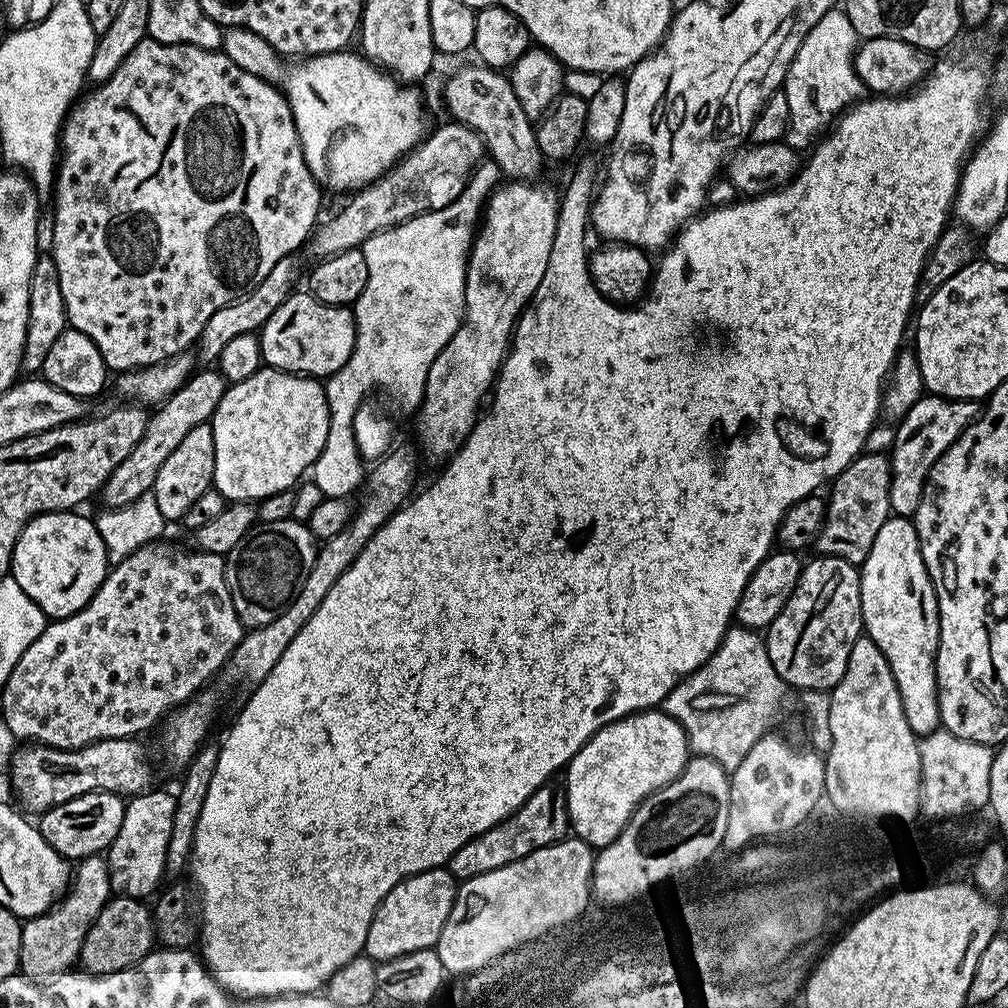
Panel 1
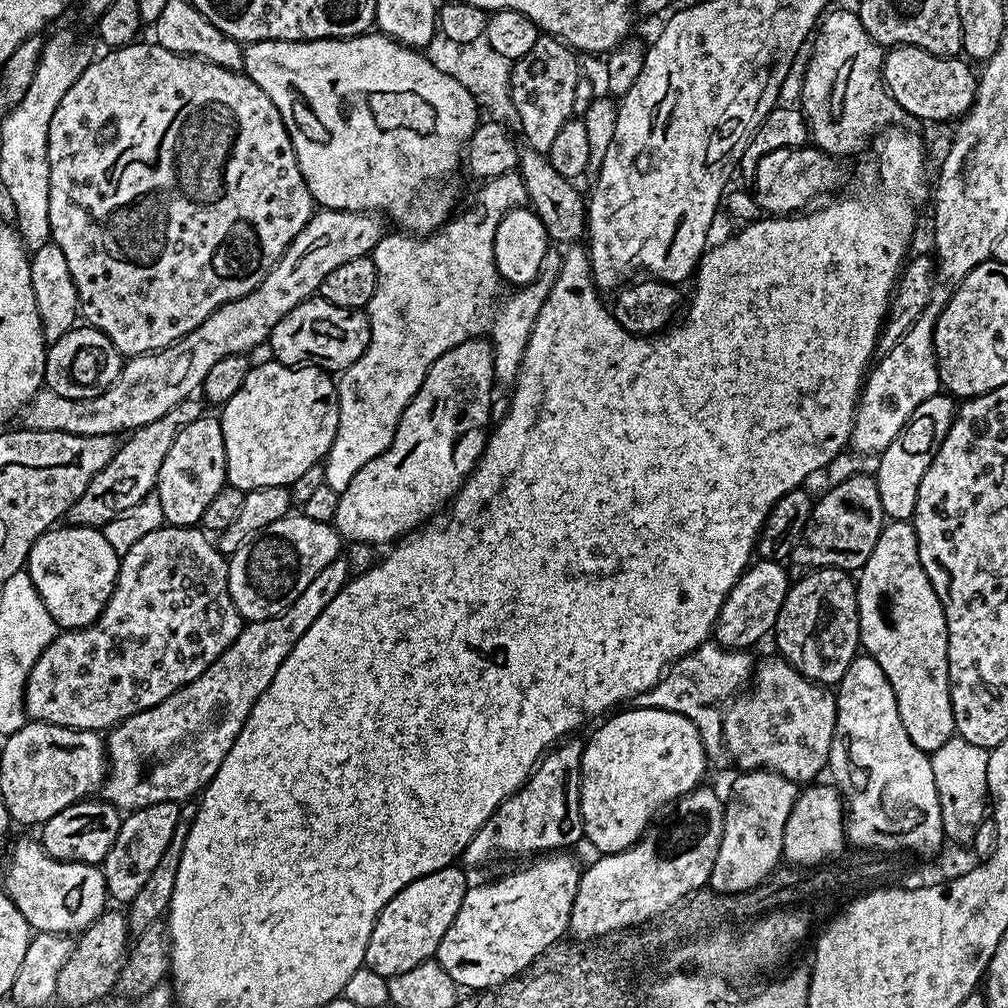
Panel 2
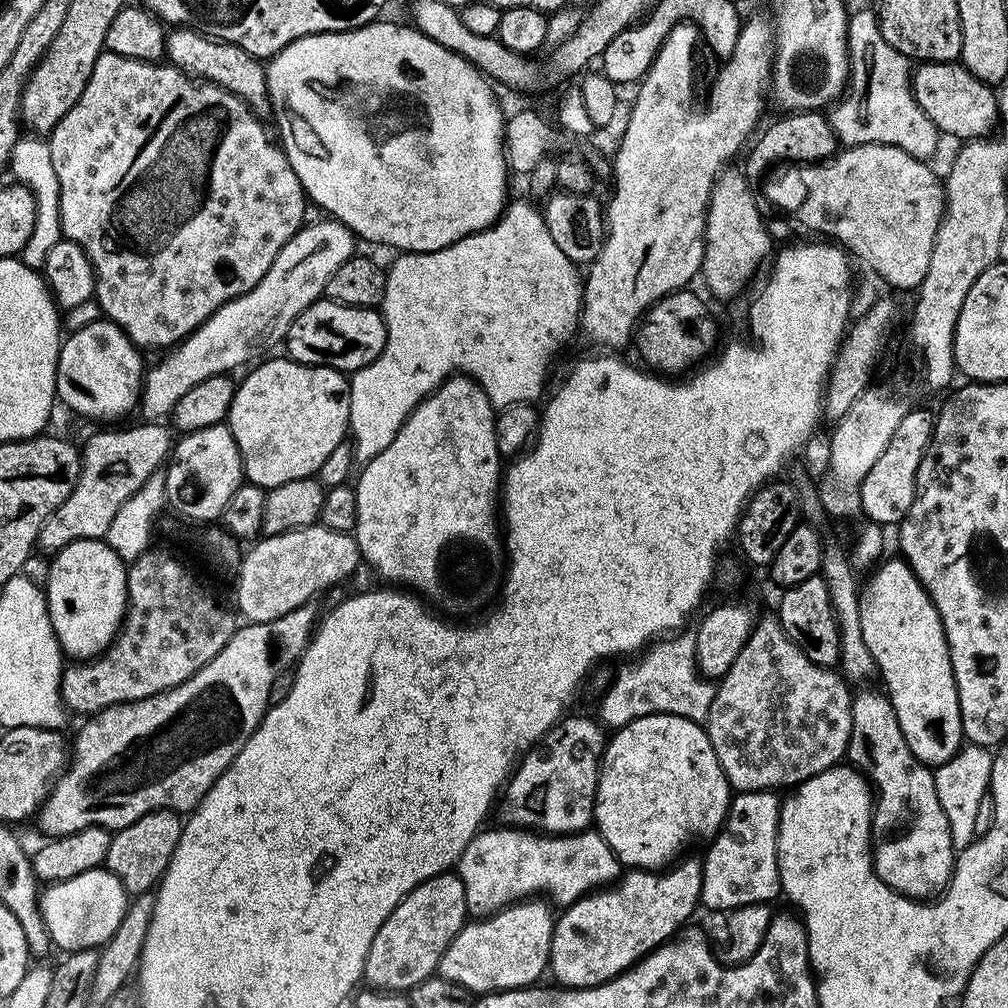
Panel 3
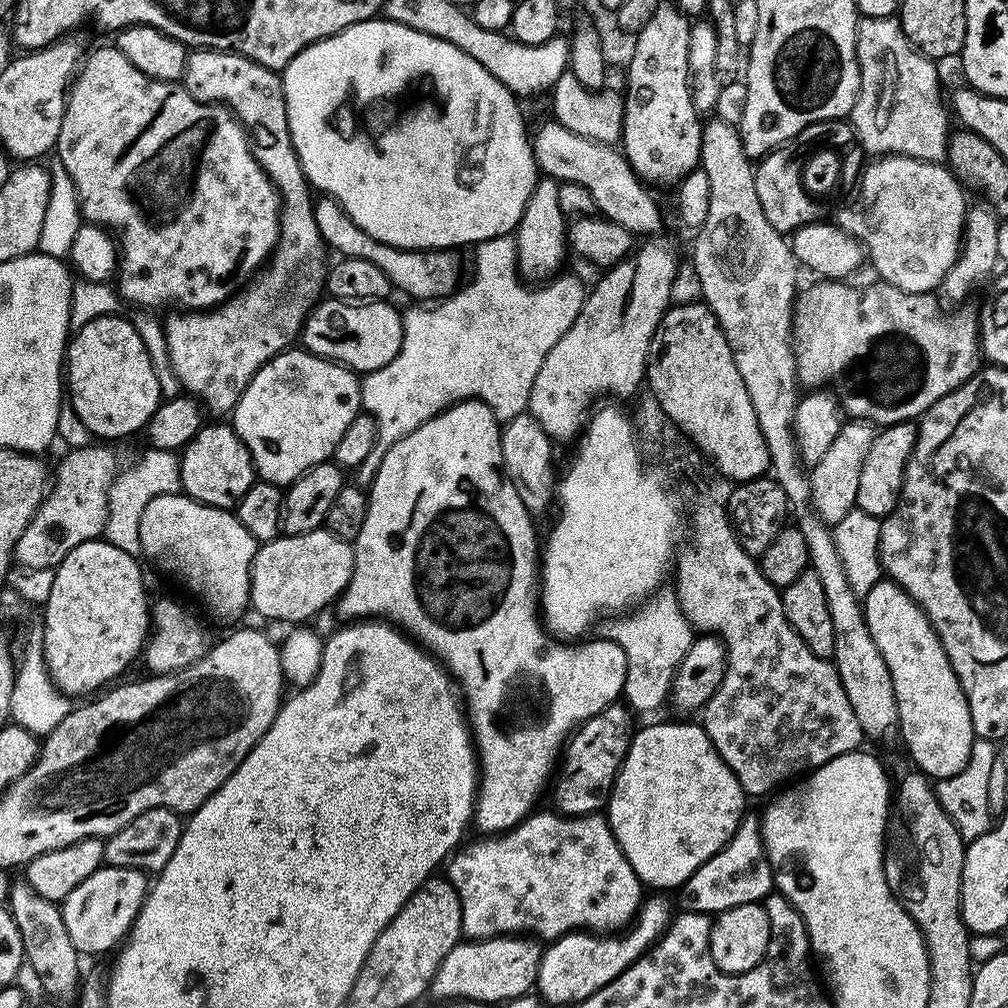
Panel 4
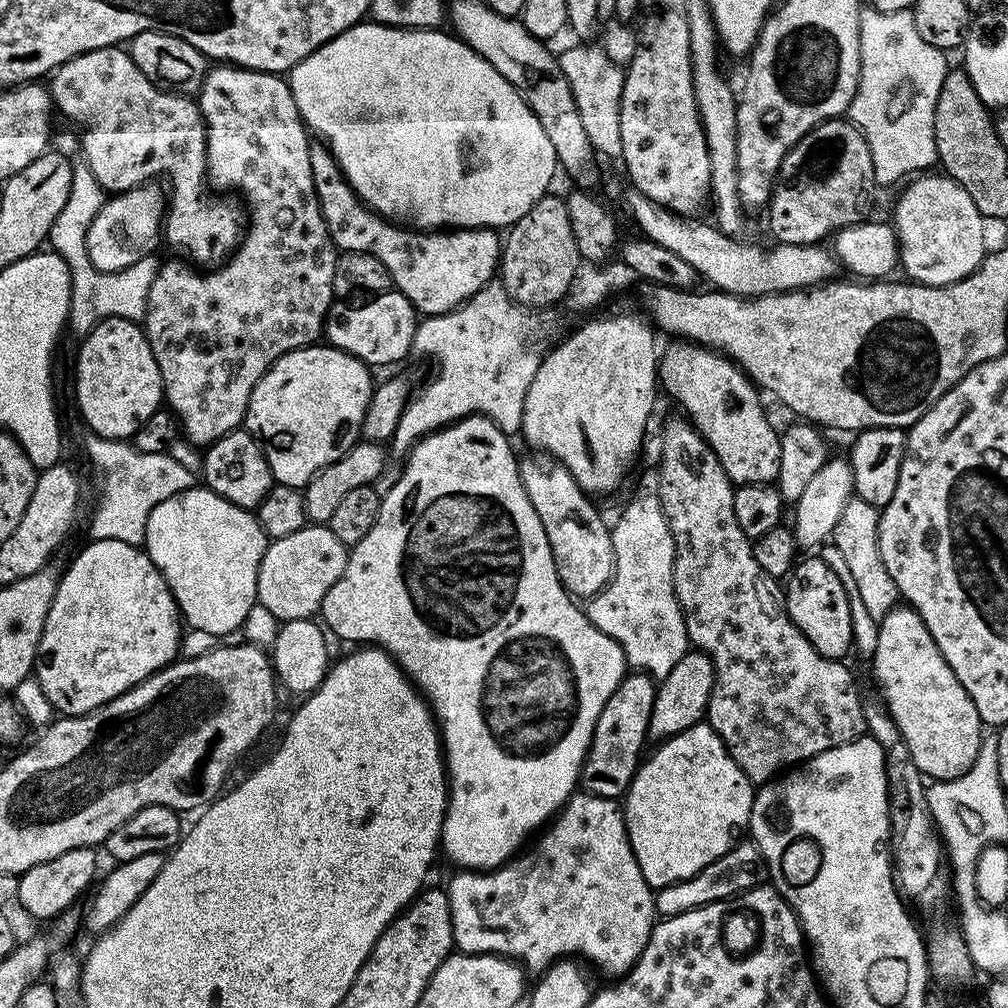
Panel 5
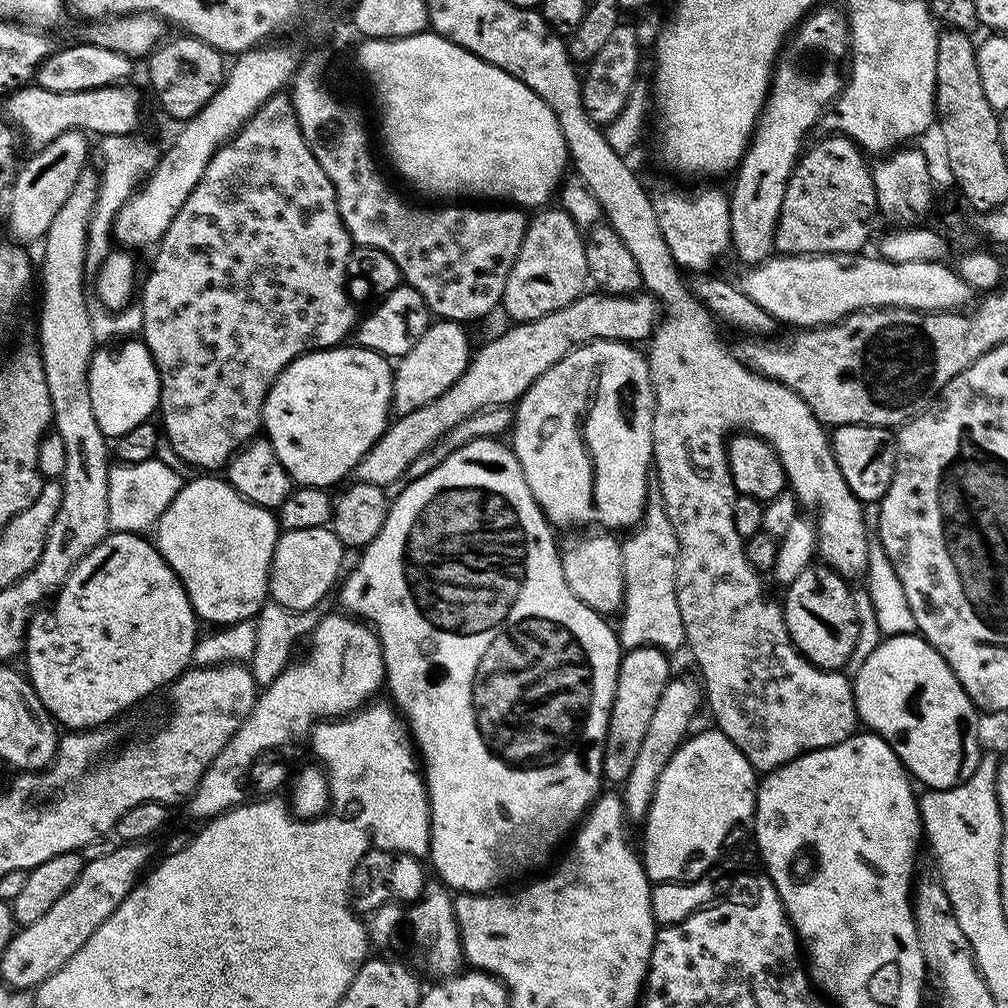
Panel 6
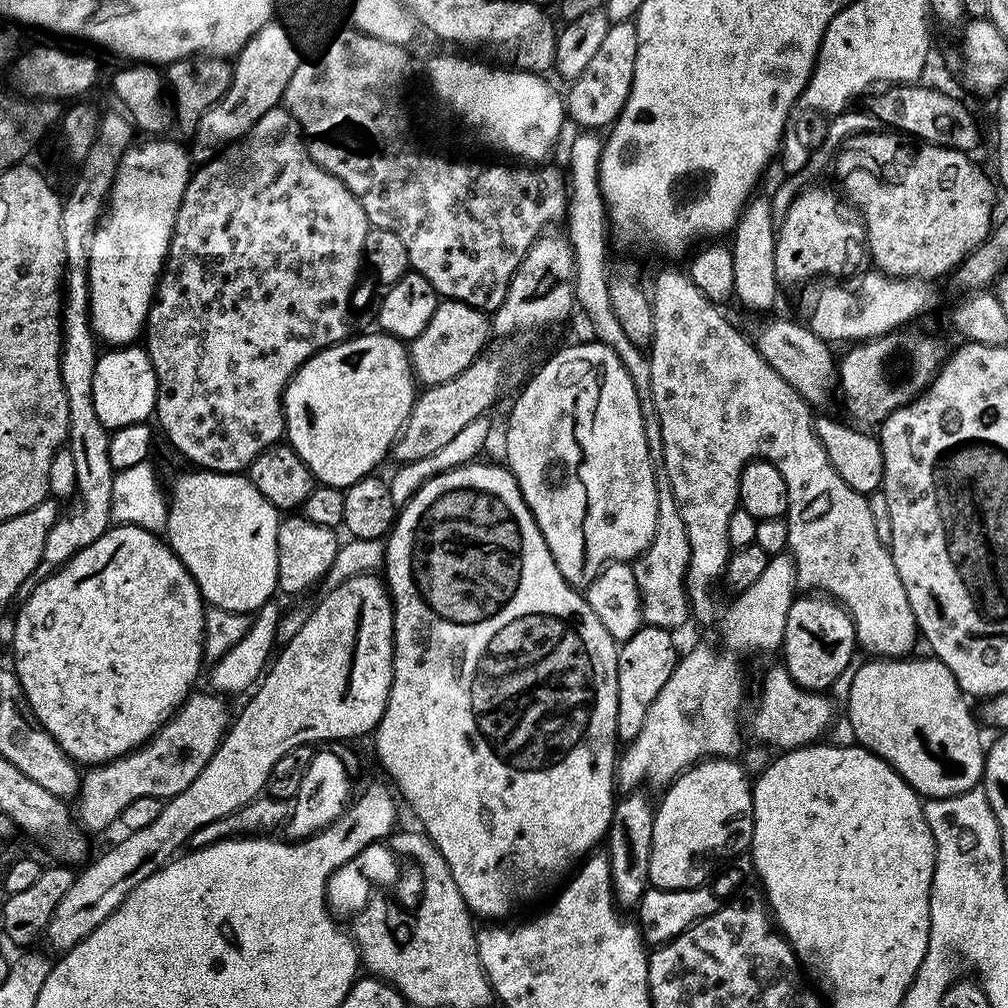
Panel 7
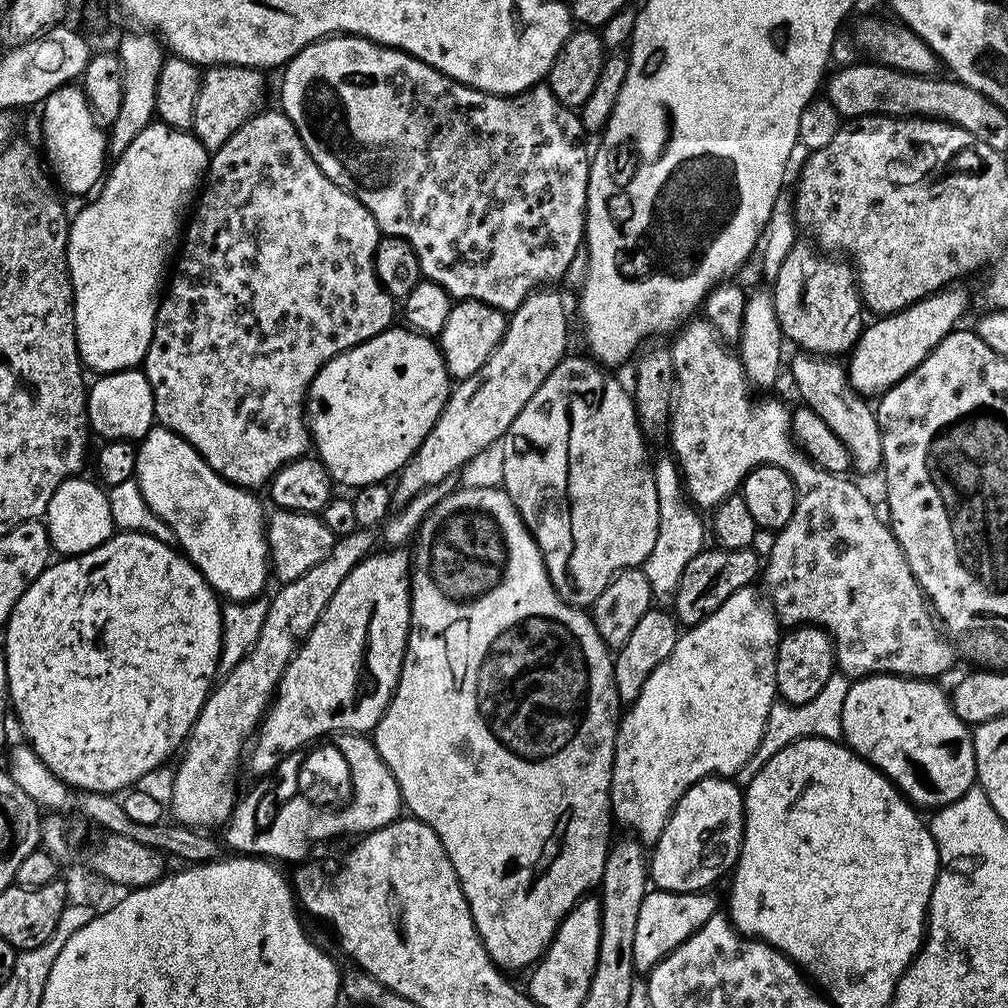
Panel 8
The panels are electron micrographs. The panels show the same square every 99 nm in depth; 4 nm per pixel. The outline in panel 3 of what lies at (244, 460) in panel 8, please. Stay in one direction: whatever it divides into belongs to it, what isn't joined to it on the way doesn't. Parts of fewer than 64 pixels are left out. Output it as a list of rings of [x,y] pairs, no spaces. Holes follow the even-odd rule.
[[[176,26],[167,33],[164,41],[167,63],[200,82],[211,82],[225,88],[239,100],[243,100],[253,112],[264,114],[269,111],[268,73],[265,65],[257,57],[251,56],[236,44],[226,44],[205,36],[195,28]]]

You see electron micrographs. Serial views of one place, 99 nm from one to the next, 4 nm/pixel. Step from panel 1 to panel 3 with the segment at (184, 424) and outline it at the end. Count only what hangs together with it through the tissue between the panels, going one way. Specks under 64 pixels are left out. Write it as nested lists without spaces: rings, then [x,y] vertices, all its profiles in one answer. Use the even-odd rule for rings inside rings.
[[[143,423],[136,424],[133,428],[116,428],[113,432],[96,432],[85,444],[82,444],[78,482],[74,490],[70,490],[70,498],[66,498],[66,502],[62,502],[62,506],[58,506],[58,510],[54,510],[54,514],[50,514],[46,522],[42,522],[42,530],[36,539],[39,551],[55,554],[70,546],[70,542],[107,537],[110,522],[114,522],[114,514],[118,514],[118,510],[135,492],[142,490],[142,486],[151,476],[161,471],[162,465],[169,459],[170,449],[174,444],[173,433],[167,423]]]

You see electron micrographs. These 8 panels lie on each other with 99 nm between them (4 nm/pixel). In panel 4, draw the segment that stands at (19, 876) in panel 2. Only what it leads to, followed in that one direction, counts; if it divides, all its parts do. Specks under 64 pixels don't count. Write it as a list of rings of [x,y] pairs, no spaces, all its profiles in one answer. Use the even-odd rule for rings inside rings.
[[[102,866],[97,872],[90,874],[90,878],[82,882],[82,886],[70,890],[70,894],[62,902],[60,914],[66,924],[66,934],[70,936],[77,954],[87,957],[86,955],[100,956],[108,951],[111,953],[132,929],[132,923],[140,913],[149,887],[149,877],[143,872],[133,868]]]

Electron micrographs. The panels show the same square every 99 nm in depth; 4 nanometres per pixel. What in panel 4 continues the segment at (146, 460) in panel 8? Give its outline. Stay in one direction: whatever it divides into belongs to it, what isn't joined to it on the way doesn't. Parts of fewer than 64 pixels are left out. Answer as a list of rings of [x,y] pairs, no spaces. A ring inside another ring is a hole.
[[[183,494],[159,496],[142,510],[142,522],[138,526],[140,552],[148,555],[158,567],[177,576],[214,615],[220,620],[239,621],[250,607],[252,595],[252,563],[258,547],[256,539],[238,522],[235,511],[206,506]]]

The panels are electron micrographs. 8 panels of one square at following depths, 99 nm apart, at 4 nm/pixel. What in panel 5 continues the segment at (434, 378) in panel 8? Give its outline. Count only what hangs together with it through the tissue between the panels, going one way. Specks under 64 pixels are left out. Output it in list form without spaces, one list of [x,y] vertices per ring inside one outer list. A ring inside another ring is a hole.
[[[317,342],[309,347],[294,350],[290,354],[282,354],[282,358],[278,358],[278,362],[274,362],[274,366],[270,366],[270,370],[266,370],[266,374],[262,374],[262,378],[256,383],[254,390],[250,394],[246,427],[248,433],[264,448],[266,462],[270,462],[270,470],[272,471],[272,478],[275,483],[285,484],[291,488],[303,489],[315,478],[317,472],[322,471],[323,468],[330,466],[334,462],[338,462],[338,458],[342,458],[342,454],[346,454],[358,443],[361,439],[360,427],[364,421],[364,415],[374,391],[372,376],[368,372],[371,372],[369,365],[364,364],[358,358],[354,358],[337,348],[325,346],[323,343]]]

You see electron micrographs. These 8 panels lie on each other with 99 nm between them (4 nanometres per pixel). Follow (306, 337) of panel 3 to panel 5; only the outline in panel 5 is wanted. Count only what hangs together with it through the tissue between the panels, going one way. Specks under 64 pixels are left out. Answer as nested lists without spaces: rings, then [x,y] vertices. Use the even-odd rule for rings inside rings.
[[[395,290],[381,292],[365,300],[368,301],[357,308],[343,308],[340,305],[343,303],[333,303],[324,322],[323,339],[331,347],[342,350],[369,366],[398,363],[404,355],[412,352],[418,323],[416,307]]]

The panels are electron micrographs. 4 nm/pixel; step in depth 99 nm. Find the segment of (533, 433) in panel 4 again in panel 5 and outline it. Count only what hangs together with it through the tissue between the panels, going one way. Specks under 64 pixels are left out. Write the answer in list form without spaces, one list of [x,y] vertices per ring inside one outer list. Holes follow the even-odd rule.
[[[528,456],[524,460],[523,457],[519,461],[520,478],[522,486],[530,498],[530,506],[534,506],[534,510],[538,510],[538,518],[546,530],[546,538],[550,542],[550,550],[558,578],[565,590],[573,597],[591,598],[597,596],[611,582],[612,567],[616,565],[609,525],[607,523],[604,525],[599,510],[591,504],[593,501],[581,490],[576,479],[570,474],[570,470],[566,470],[566,466],[562,466],[551,458],[540,459],[544,460],[535,460],[532,456]]]

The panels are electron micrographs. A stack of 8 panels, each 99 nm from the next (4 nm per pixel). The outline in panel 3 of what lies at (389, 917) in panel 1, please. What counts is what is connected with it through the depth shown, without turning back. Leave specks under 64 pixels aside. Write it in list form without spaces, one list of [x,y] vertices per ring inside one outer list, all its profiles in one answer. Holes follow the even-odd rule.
[[[455,871],[439,872],[434,878],[422,882],[417,888],[410,890],[410,894],[402,898],[402,902],[398,902],[390,918],[382,922],[382,930],[374,934],[374,942],[370,942],[370,954],[366,954],[363,979],[381,992],[407,993],[418,986],[418,982],[437,975],[440,959],[446,954],[450,942],[454,942],[456,935],[462,931],[469,916],[466,886],[462,886],[462,878]]]

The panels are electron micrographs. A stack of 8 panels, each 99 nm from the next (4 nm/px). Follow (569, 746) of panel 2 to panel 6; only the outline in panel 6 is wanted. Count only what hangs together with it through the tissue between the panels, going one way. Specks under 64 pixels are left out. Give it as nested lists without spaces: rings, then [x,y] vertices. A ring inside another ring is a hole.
[[[642,646],[629,648],[620,657],[618,678],[616,679],[616,697],[610,710],[608,733],[604,739],[604,774],[612,786],[623,785],[624,779],[634,766],[634,758],[638,758],[638,750],[646,738],[646,729],[650,726],[650,717],[658,706],[658,698],[662,698],[662,690],[666,690],[674,669],[668,665],[669,653],[659,648]]]

